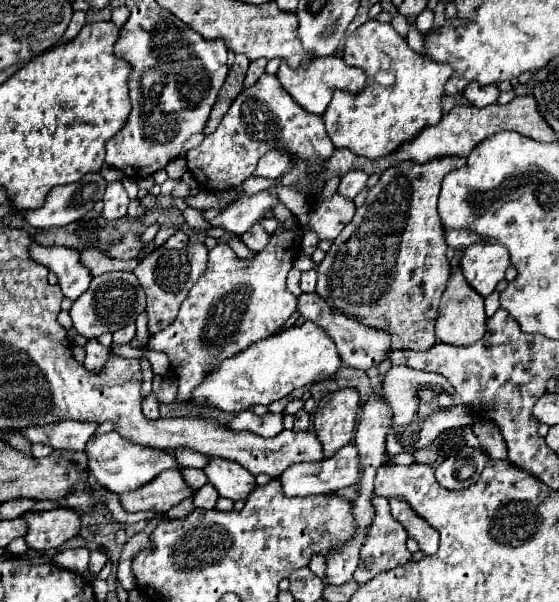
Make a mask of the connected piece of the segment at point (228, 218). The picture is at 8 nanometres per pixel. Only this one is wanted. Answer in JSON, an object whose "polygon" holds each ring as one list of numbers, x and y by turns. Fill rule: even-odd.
{"polygon":[[262,191,258,195,252,195,250,199,244,197,240,203,234,203,234,207,226,207,226,211,220,211,208,223,212,227,224,227,230,233,242,235,252,225,260,223,264,213,270,211,270,207,276,203,278,203,278,197,274,197,268,191]]}

